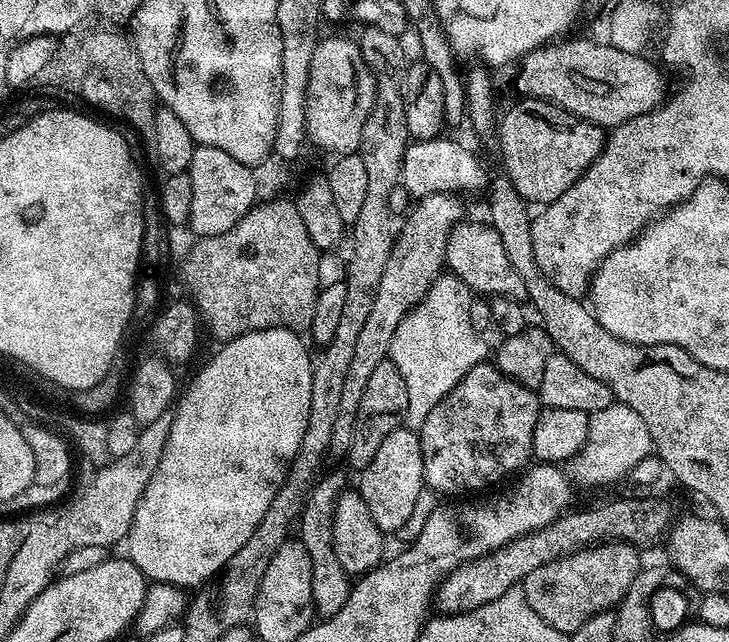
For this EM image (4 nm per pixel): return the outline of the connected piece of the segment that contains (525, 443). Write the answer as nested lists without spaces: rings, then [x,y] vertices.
[[[495,363],[475,364],[458,386],[426,414],[426,422],[418,429],[425,485],[441,497],[460,498],[463,492],[480,492],[507,476],[515,477],[533,459],[534,422],[538,422],[541,407],[540,397],[533,389],[510,379]]]

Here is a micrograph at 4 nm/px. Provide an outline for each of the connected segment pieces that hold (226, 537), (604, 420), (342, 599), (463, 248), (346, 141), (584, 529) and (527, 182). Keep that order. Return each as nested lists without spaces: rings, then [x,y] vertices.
[[[267,328],[250,334],[242,334],[238,338],[227,341],[221,347],[224,348],[221,352],[214,353],[212,361],[193,378],[192,385],[185,392],[183,389],[172,412],[170,436],[166,438],[166,448],[162,450],[158,470],[154,470],[154,478],[150,478],[134,510],[132,525],[126,537],[127,559],[132,560],[134,566],[138,566],[138,570],[142,570],[142,574],[149,581],[157,584],[173,584],[175,588],[185,590],[196,590],[207,585],[213,578],[220,576],[230,562],[230,558],[233,558],[234,554],[245,546],[250,536],[254,534],[255,528],[262,522],[263,515],[270,507],[270,502],[274,501],[274,496],[278,494],[286,478],[294,454],[298,454],[298,446],[302,446],[302,434],[306,434],[306,422],[310,418],[310,378],[313,357],[308,356],[309,345],[306,340],[306,345],[304,345],[304,340],[305,337],[301,333],[291,332],[285,328]]]
[[[614,402],[606,406],[606,410],[598,410],[591,413],[588,418],[588,440],[580,447],[580,452],[570,461],[570,476],[573,481],[580,484],[612,484],[620,480],[624,475],[635,473],[638,462],[642,462],[653,451],[650,430],[646,430],[646,422],[630,410],[630,406]]]
[[[340,472],[321,475],[307,493],[303,508],[299,514],[298,539],[306,546],[306,554],[310,554],[312,567],[312,597],[316,607],[315,615],[320,618],[336,616],[338,610],[346,606],[346,598],[350,594],[353,581],[346,570],[342,570],[342,562],[338,562],[338,554],[334,554],[334,506],[336,498],[345,491],[344,476]]]
[[[464,218],[461,219],[460,223],[452,225],[446,242],[446,254],[444,255],[447,271],[451,275],[457,276],[467,288],[472,289],[473,293],[483,294],[488,298],[493,296],[523,297],[525,295],[524,283],[522,278],[518,278],[518,274],[510,266],[510,258],[506,258],[506,249],[502,246],[502,238],[498,238],[498,230],[494,230],[491,223],[483,223],[479,224],[476,220]]]
[[[325,35],[320,43],[316,45],[314,50],[314,58],[310,61],[310,80],[306,86],[306,136],[309,141],[312,140],[320,148],[332,152],[336,156],[351,156],[359,153],[360,143],[362,142],[362,126],[366,126],[366,118],[370,118],[370,110],[376,101],[376,79],[371,70],[366,66],[366,62],[360,53],[360,45],[355,39],[347,40],[344,36],[328,36]]]
[[[608,500],[605,504],[596,504],[593,508],[582,509],[581,512],[572,511],[565,511],[554,522],[533,532],[527,532],[524,536],[514,538],[509,544],[495,548],[486,556],[479,556],[458,565],[437,584],[434,595],[435,611],[446,616],[457,616],[466,614],[470,610],[478,610],[478,606],[486,606],[486,602],[494,602],[494,598],[502,598],[502,594],[506,594],[506,590],[523,585],[526,574],[538,570],[538,566],[546,566],[546,562],[554,562],[558,558],[569,556],[571,552],[577,552],[579,548],[586,548],[601,542],[627,542],[633,546],[648,544],[660,531],[661,535],[670,524],[667,510],[656,500]]]
[[[520,98],[503,116],[498,120],[498,132],[500,128],[500,156],[508,171],[507,183],[532,206],[549,204],[566,194],[604,148],[605,129],[570,114],[551,100]]]

